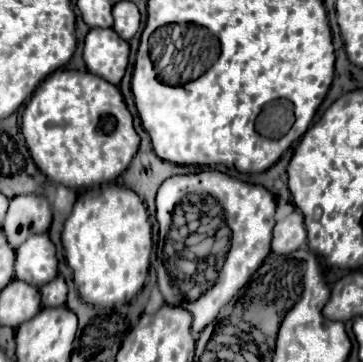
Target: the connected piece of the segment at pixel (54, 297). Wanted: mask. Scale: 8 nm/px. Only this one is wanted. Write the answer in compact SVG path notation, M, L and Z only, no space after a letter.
M61 274L55 276L55 280L41 286L41 300L43 306L63 306L67 300L67 284Z

